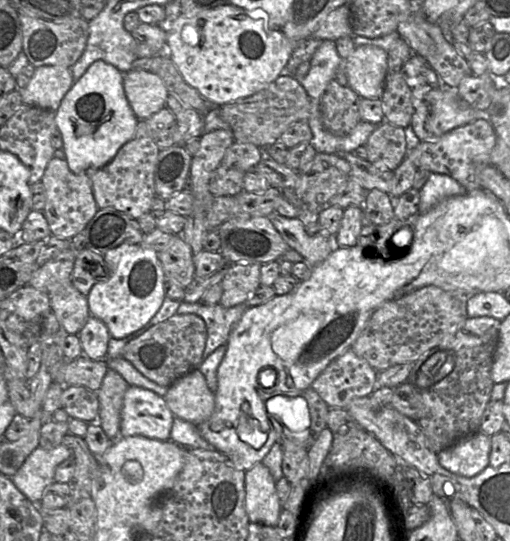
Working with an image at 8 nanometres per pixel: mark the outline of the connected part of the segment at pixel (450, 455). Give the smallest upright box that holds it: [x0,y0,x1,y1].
[437,431,491,477]

